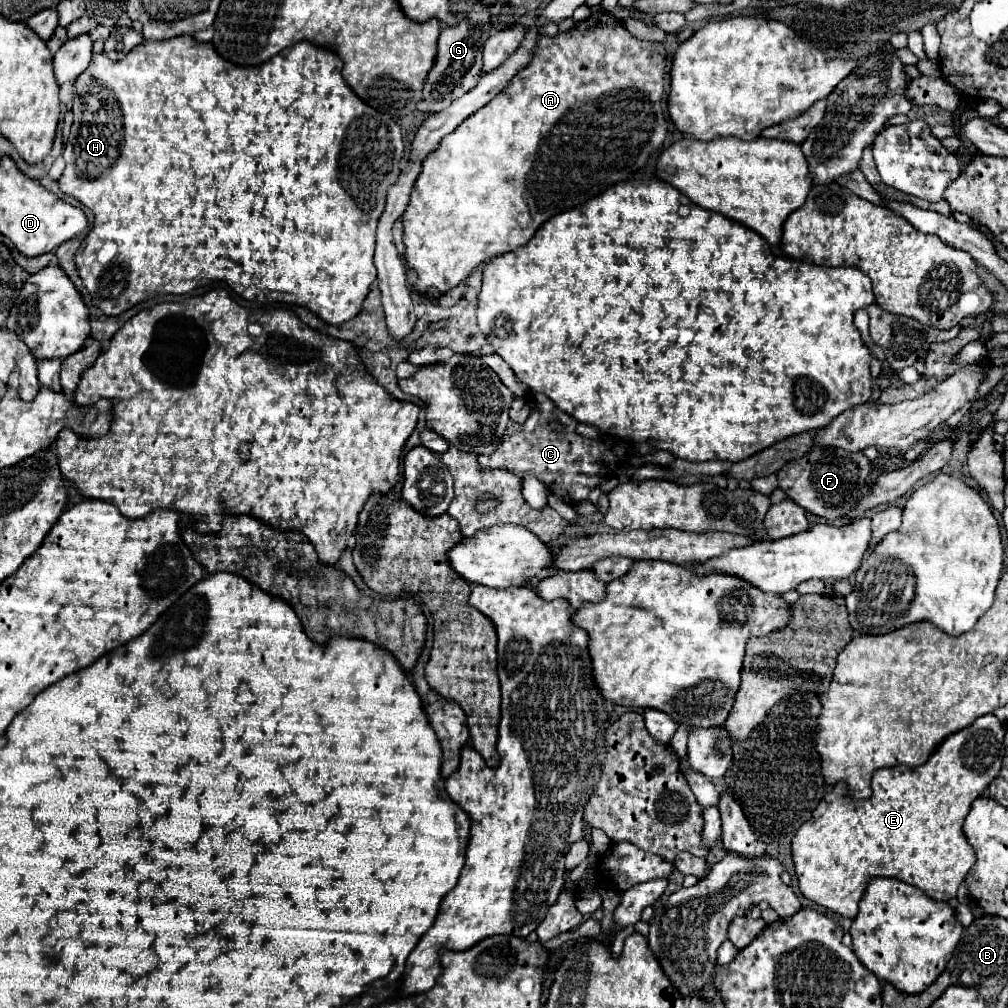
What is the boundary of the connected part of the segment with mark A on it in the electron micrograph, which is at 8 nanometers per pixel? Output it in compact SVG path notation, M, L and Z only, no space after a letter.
M598 12L582 22L576 22L568 32L558 32L556 36L540 34L536 42L536 50L532 52L532 58L526 68L522 68L508 86L496 94L486 106L476 110L470 118L466 118L458 130L450 132L442 142L438 144L438 150L430 152L426 160L422 162L422 172L418 176L418 182L414 184L410 206L406 208L406 214L402 216L404 222L404 246L406 246L406 264L418 272L416 290L420 294L430 294L430 288L438 290L440 294L452 290L462 280L468 278L468 274L478 268L482 262L488 262L496 258L502 252L510 252L514 248L524 246L538 226L552 218L554 214L560 214L564 210L570 210L594 196L598 196L602 190L614 186L616 182L630 180L650 158L654 150L658 150L668 134L668 120L664 114L664 74L666 74L666 48L662 42L648 42L638 40L632 36L624 22L612 18L608 12Z

